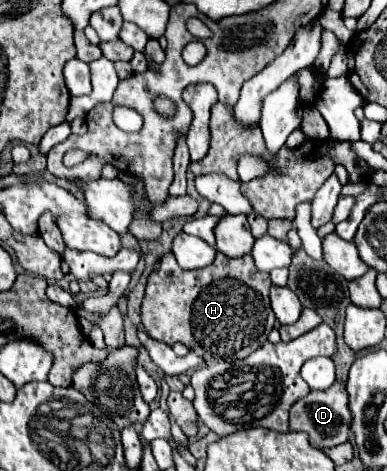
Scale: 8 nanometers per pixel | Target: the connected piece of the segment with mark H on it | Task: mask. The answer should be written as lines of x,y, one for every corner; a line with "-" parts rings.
172,252
164,254
160,260
160,270
152,272
146,284
146,296
142,302
142,322
148,334
154,340
166,342
168,346
182,342
196,354
200,354
206,362
220,362
220,360
240,360
258,350
266,340
270,330
274,328
274,312
270,308
270,274
258,272
252,256
244,258
228,258
218,252
216,260
200,270
182,270

